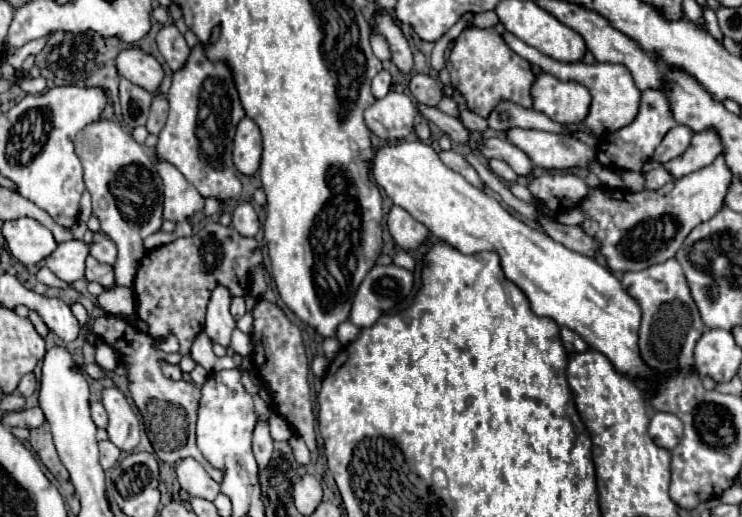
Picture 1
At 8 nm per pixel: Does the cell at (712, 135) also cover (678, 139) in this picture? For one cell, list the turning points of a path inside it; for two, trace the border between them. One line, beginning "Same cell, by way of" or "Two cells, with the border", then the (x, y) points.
Two cells, with the border (663, 165), (685, 152), (691, 143), (694, 133)

